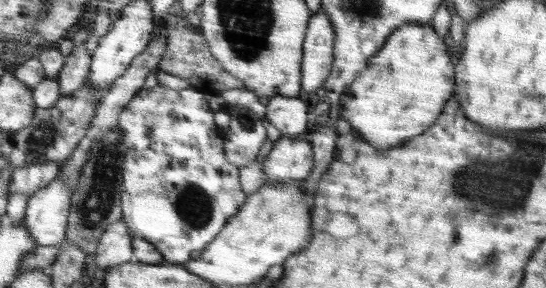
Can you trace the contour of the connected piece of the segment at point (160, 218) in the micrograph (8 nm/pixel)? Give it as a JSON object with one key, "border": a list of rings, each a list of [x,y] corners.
{"border":[[[160,84],[155,88],[143,87],[129,101],[125,108],[118,116],[118,127],[123,131],[124,143],[126,144],[126,153],[124,156],[124,172],[122,174],[121,184],[121,209],[122,219],[133,232],[133,238],[150,241],[155,249],[161,251],[163,262],[165,263],[183,263],[191,260],[189,254],[193,251],[205,250],[227,227],[230,220],[233,219],[241,211],[243,204],[249,198],[246,190],[242,188],[241,170],[234,163],[231,163],[227,156],[223,156],[223,136],[221,130],[215,126],[213,122],[213,110],[209,110],[207,100],[203,98],[203,94],[192,86],[188,89],[174,90],[169,87],[162,87]]]}

